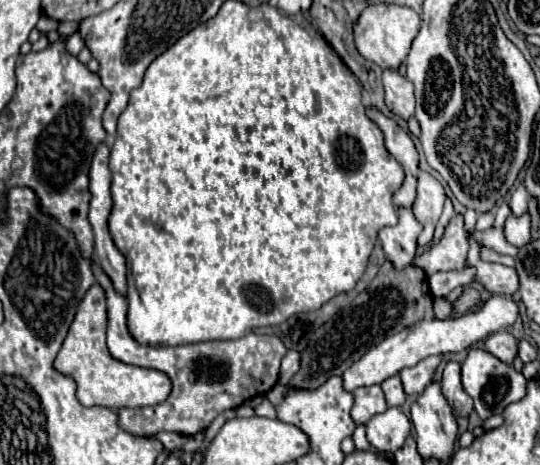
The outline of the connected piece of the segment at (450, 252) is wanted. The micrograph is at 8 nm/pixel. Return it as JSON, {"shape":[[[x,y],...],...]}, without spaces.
{"shape":[[[456,215],[446,227],[442,241],[438,245],[432,245],[422,255],[416,255],[414,265],[422,267],[426,273],[462,269],[468,265],[466,253],[468,253],[468,233],[464,231],[462,215]]]}

